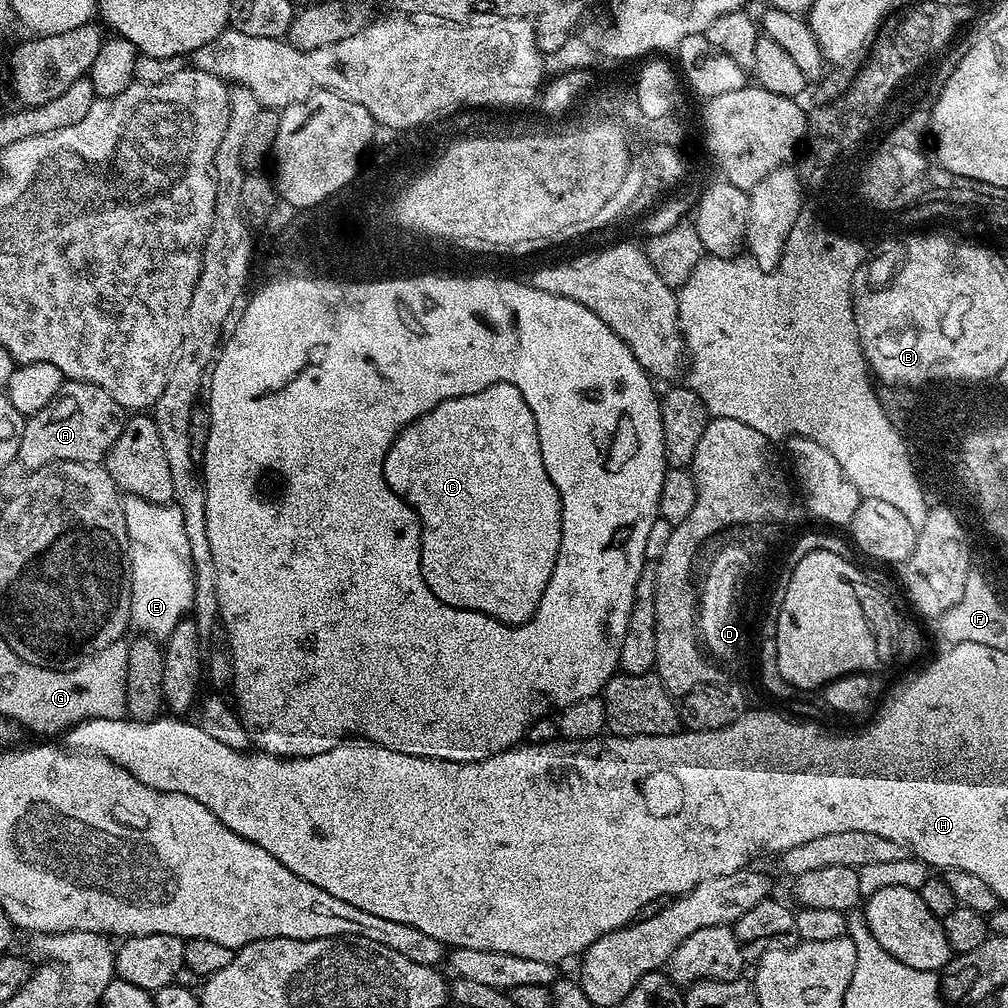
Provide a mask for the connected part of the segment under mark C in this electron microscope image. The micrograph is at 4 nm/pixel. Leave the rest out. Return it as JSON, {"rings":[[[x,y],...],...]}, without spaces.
{"rings":[[[492,388],[492,392],[484,392],[484,396],[468,396],[468,400],[452,400],[452,404],[444,404],[444,408],[436,408],[428,420],[420,420],[416,428],[408,428],[408,432],[396,440],[396,448],[392,448],[392,456],[388,456],[388,480],[392,480],[392,488],[404,492],[408,500],[432,500],[432,520],[424,520],[424,540],[436,540],[436,544],[428,544],[424,568],[432,572],[432,564],[436,564],[440,576],[444,576],[444,568],[456,568],[452,576],[460,576],[460,608],[476,608],[484,620],[492,620],[492,624],[500,624],[500,628],[508,628],[508,632],[528,628],[528,624],[540,616],[544,596],[548,596],[548,584],[552,584],[556,564],[560,564],[560,548],[564,548],[564,492],[560,492],[560,484],[548,476],[548,464],[544,464],[536,440],[532,440],[532,412],[524,408],[524,400],[520,400],[516,392]]]}

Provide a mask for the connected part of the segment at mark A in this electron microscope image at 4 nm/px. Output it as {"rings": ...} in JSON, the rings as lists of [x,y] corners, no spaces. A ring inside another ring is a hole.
{"rings":[[[68,380],[58,394],[38,414],[27,417],[22,430],[22,447],[18,450],[19,467],[41,468],[55,460],[100,464],[110,446],[118,442],[126,423],[126,409],[106,390],[93,384]]]}

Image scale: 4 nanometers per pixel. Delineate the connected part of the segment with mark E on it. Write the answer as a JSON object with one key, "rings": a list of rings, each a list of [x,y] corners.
{"rings":[[[137,496],[123,497],[126,514],[130,565],[131,631],[136,634],[167,634],[193,611],[195,578],[192,573],[190,543],[186,538],[183,514],[175,503],[155,504]]]}

